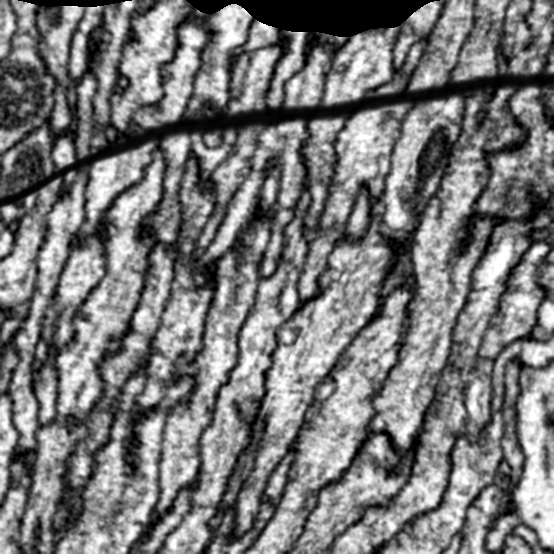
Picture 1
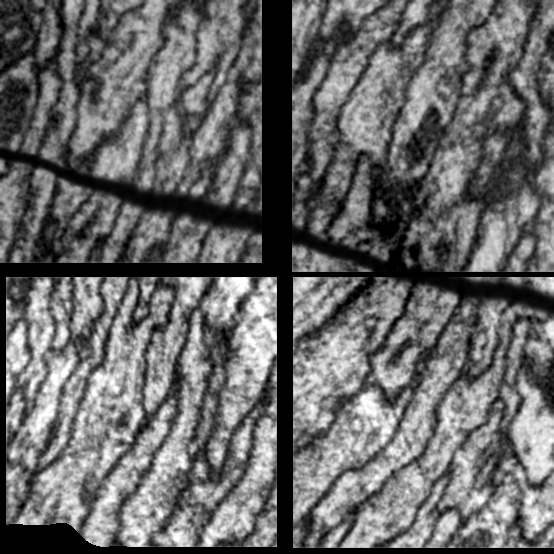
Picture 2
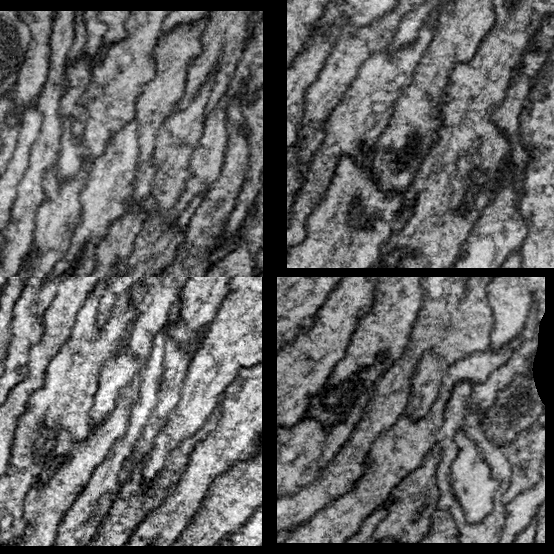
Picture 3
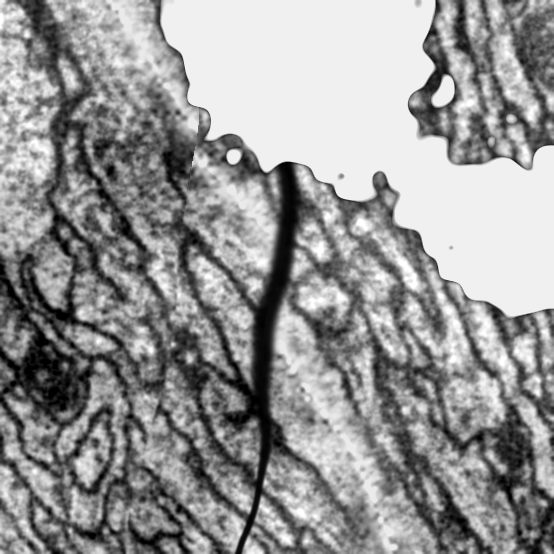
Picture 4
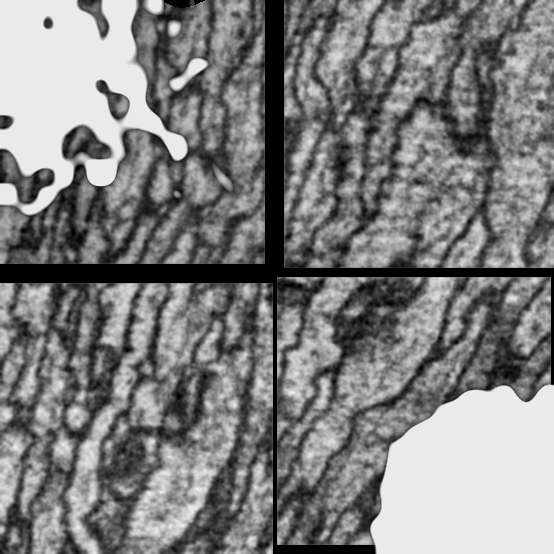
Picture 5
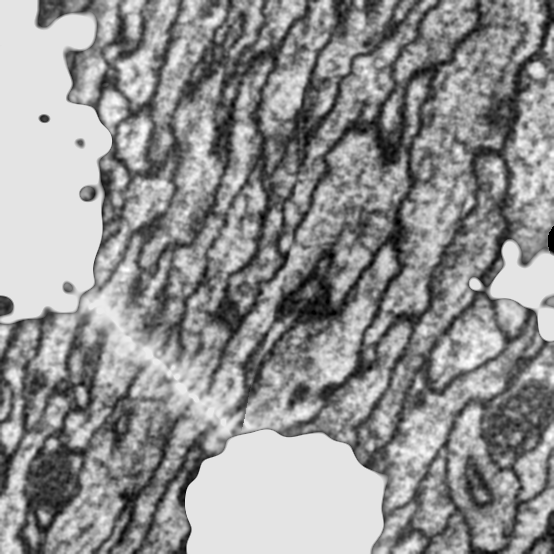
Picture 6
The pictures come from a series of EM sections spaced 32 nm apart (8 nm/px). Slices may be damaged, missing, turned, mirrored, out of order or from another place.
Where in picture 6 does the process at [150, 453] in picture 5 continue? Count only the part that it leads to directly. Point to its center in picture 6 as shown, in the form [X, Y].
[53, 480]

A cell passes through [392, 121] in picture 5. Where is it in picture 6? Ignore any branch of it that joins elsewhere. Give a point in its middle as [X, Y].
[371, 81]

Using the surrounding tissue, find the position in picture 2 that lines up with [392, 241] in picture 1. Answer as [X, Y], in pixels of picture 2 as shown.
[380, 238]

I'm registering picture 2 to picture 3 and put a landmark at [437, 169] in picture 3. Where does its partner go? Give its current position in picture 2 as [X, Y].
[453, 145]

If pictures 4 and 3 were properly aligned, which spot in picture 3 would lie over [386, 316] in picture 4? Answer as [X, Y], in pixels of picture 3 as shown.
[152, 303]

